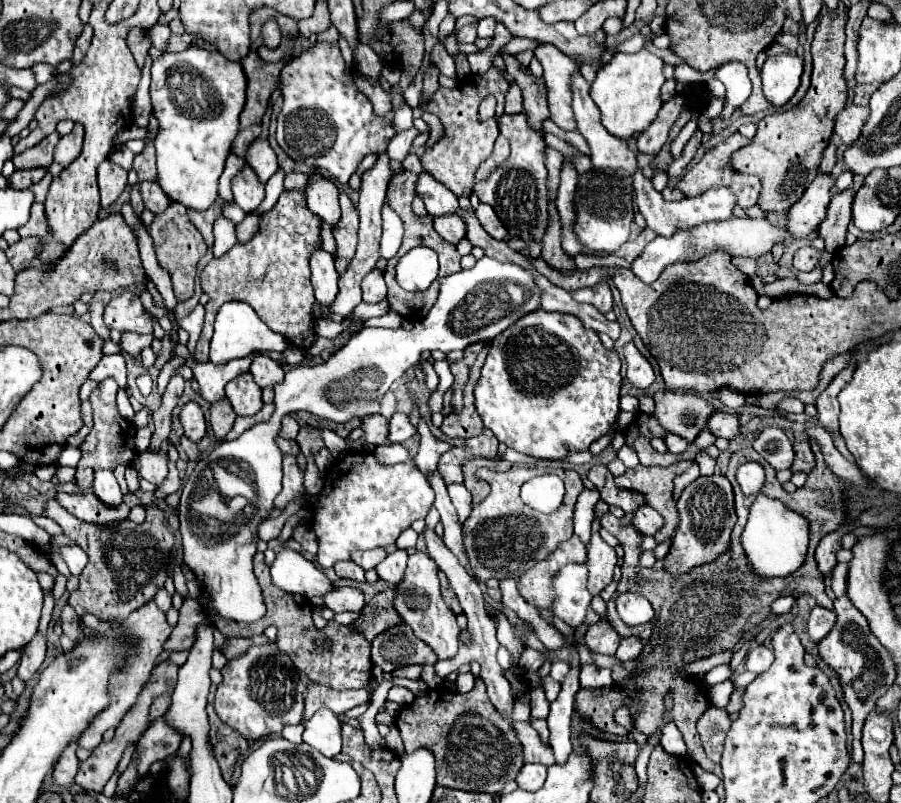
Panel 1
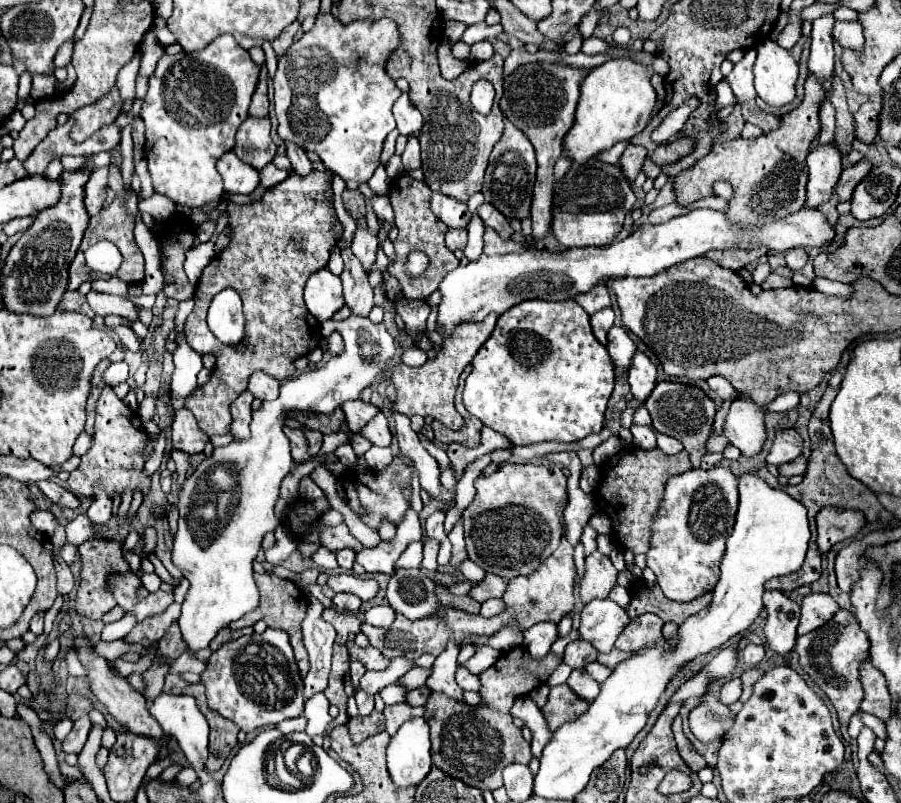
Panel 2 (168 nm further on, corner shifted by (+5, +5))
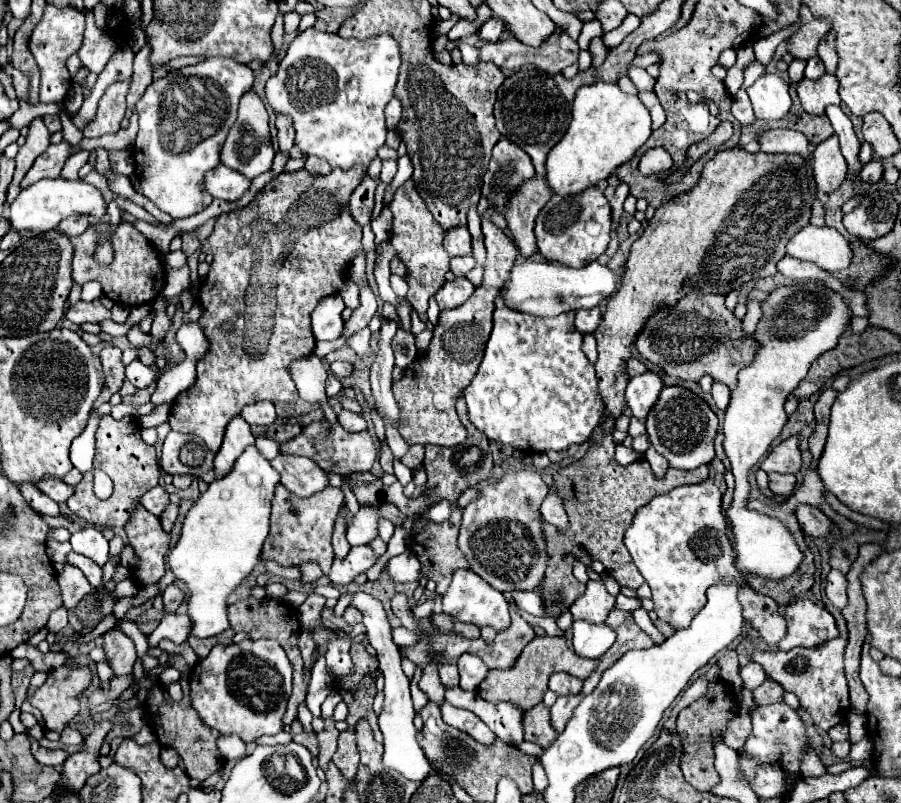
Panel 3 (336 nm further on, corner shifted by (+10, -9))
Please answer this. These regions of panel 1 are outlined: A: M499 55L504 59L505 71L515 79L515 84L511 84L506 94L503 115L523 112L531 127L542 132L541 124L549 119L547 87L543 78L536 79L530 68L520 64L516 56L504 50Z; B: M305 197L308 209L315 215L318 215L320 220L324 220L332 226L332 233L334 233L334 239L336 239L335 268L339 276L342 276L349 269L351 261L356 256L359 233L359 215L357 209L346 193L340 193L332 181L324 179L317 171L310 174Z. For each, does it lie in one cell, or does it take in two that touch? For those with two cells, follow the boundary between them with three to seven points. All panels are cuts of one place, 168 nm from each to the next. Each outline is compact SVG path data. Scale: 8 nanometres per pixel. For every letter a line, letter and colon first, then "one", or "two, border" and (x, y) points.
A: two, border (515, 84), (521, 91), (523, 111)
B: two, border (339, 192), (338, 206), (340, 216), (332, 226)

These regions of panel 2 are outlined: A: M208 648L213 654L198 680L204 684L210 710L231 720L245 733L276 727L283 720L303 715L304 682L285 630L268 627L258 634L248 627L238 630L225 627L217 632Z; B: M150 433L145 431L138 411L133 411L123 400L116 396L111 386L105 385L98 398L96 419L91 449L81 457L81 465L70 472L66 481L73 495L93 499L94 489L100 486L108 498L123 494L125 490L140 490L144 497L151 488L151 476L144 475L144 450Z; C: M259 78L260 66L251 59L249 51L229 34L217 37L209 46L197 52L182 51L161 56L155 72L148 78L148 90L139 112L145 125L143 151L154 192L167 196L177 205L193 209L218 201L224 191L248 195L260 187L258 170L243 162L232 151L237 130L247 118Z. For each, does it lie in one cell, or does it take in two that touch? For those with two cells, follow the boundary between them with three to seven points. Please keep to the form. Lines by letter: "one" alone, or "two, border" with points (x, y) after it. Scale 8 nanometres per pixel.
A: two, border (249, 631), (247, 634), (225, 642), (213, 651)
B: one
C: two, border (231, 151), (227, 151), (215, 163), (215, 168), (220, 175), (224, 190)

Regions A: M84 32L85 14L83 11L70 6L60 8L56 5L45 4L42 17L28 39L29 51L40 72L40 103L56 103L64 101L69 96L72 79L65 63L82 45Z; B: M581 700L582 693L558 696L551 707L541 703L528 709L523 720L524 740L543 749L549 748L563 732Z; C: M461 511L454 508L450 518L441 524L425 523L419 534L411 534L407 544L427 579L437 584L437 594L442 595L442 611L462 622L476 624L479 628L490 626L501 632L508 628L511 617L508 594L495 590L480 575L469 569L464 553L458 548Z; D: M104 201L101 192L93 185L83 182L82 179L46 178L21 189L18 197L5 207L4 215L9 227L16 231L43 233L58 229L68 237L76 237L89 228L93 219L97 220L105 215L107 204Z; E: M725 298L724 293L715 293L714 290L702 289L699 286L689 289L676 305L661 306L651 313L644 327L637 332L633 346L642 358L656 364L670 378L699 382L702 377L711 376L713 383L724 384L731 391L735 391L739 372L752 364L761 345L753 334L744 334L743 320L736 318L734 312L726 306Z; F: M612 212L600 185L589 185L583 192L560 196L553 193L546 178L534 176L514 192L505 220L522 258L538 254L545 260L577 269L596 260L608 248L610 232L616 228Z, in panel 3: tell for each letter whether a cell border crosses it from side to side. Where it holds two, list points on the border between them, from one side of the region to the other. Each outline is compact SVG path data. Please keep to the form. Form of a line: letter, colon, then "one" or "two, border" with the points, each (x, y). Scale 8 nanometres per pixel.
A: one
B: two, border (550, 707), (550, 722), (559, 732)
C: two, border (468, 569), (466, 567), (459, 567), (452, 574), (450, 583), (442, 595)
D: two, border (92, 219), (85, 213), (73, 214), (66, 217), (57, 228)
E: one
F: two, border (553, 193), (539, 210), (534, 220), (534, 236), (538, 253)

